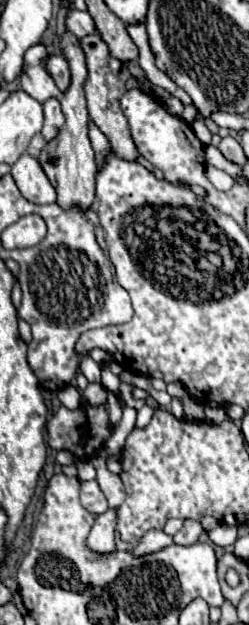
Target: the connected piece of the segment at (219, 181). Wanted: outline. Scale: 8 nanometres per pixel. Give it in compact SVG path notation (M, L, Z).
M208 166L208 168L206 168L206 176L208 176L208 180L210 180L218 190L228 190L228 188L230 188L230 186L228 186L228 178L232 178L232 176L228 176L224 170L214 168L214 166Z

